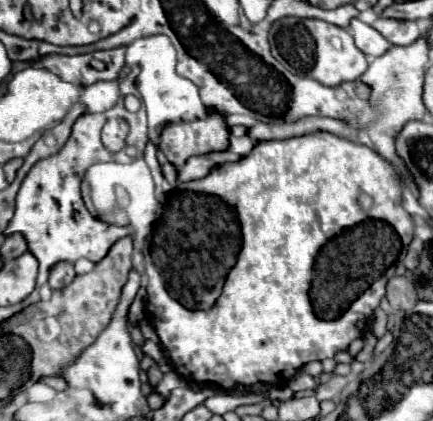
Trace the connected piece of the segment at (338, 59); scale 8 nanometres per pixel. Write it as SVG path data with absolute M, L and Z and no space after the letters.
M299 17L279 19L277 23L273 23L269 31L269 41L273 49L277 47L279 55L295 75L315 79L327 87L335 87L345 81L359 79L369 65L365 53L357 49L347 29L331 25L321 19L299 19Z

